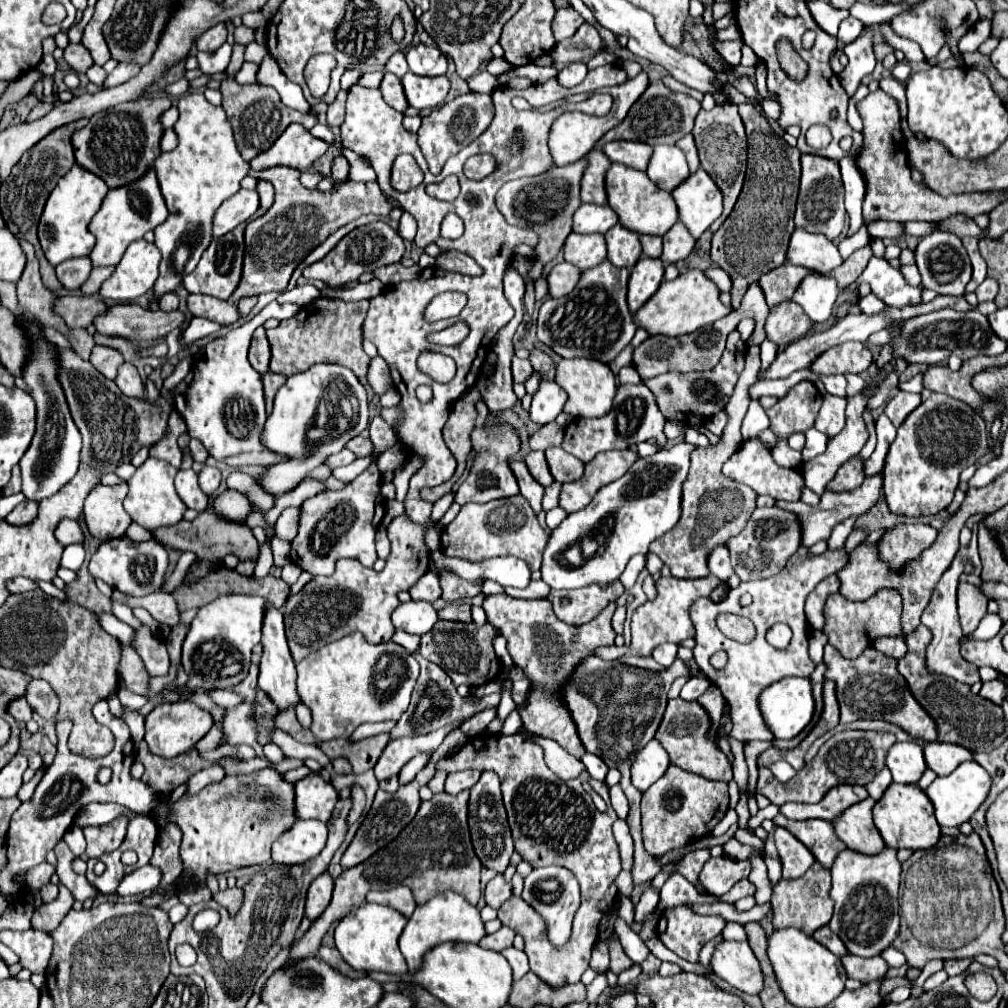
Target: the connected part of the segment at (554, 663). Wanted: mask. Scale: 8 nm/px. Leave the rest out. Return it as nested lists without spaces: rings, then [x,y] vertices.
[[[491,594],[483,600],[483,610],[487,614],[487,622],[501,630],[501,636],[507,640],[507,652],[511,654],[515,666],[523,668],[525,674],[533,680],[533,688],[527,696],[527,704],[519,708],[523,728],[531,734],[551,738],[559,742],[569,754],[581,758],[585,748],[577,736],[575,724],[561,702],[561,686],[571,676],[573,668],[585,656],[591,656],[597,646],[609,646],[615,640],[615,630],[611,626],[611,616],[617,604],[609,604],[595,620],[583,626],[569,626],[561,622],[547,598],[541,600],[517,600],[507,594]]]

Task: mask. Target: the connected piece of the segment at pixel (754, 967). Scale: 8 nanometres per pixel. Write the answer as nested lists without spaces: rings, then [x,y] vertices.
[[[723,940],[715,946],[711,956],[713,974],[747,994],[759,994],[763,988],[763,974],[757,958],[747,942]]]

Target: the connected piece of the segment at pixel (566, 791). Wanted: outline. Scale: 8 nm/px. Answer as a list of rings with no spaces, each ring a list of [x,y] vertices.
[[[489,734],[479,738],[469,738],[455,754],[441,758],[435,764],[435,770],[459,772],[463,768],[475,768],[479,772],[495,772],[501,780],[503,804],[507,808],[509,826],[515,840],[515,850],[527,862],[553,862],[569,868],[581,884],[581,908],[575,914],[571,938],[561,948],[553,948],[547,936],[547,922],[521,897],[511,896],[499,908],[501,924],[513,928],[525,938],[525,954],[529,956],[531,970],[541,976],[551,986],[575,984],[581,980],[581,974],[589,966],[591,950],[599,936],[601,918],[613,910],[617,900],[615,878],[621,872],[619,848],[611,832],[611,824],[617,814],[609,804],[609,786],[605,782],[589,780],[593,792],[597,792],[607,802],[607,812],[601,814],[591,794],[581,786],[581,780],[561,780],[553,774],[545,760],[543,750],[529,740],[523,740],[519,734]]]

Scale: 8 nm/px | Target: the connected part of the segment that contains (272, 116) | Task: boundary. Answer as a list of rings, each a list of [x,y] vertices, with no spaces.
[[[227,78],[221,82],[221,94],[223,94],[223,110],[227,112],[229,122],[233,124],[233,132],[235,132],[235,142],[237,148],[241,152],[241,156],[249,162],[253,156],[269,150],[273,146],[273,142],[277,140],[277,136],[281,136],[281,132],[285,132],[285,128],[291,122],[299,122],[305,124],[307,130],[311,130],[317,124],[317,116],[313,114],[301,114],[297,110],[287,108],[277,90],[271,86],[261,86],[261,84],[251,84],[251,86],[241,86],[235,82],[235,78]]]

